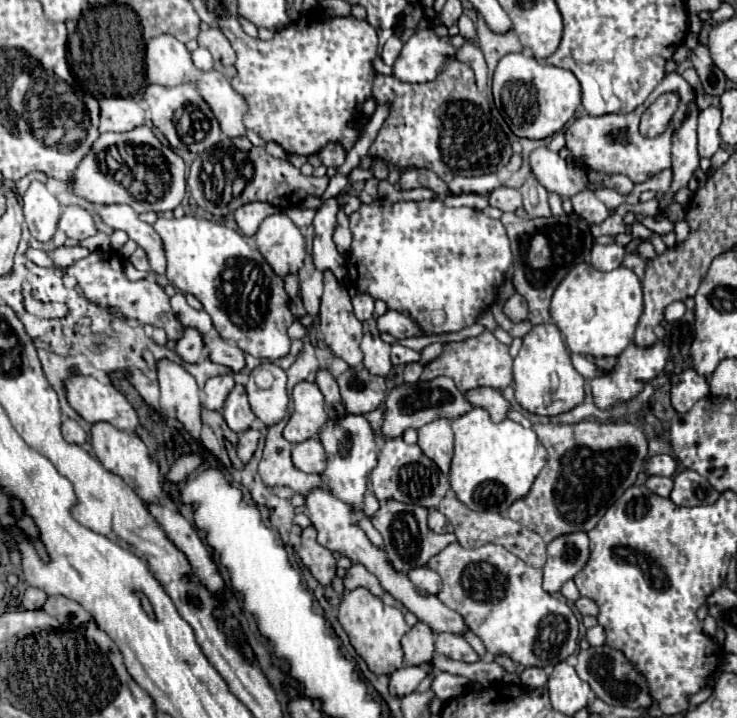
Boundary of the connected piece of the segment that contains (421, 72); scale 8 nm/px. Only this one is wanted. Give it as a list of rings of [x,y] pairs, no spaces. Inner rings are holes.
[[[425,27],[405,43],[393,65],[393,75],[409,83],[433,81],[441,75],[441,69],[455,59],[455,53],[463,43],[465,39],[461,35],[439,37],[431,27]]]

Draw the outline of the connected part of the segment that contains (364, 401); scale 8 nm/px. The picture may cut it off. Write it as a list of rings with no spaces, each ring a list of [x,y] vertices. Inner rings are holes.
[[[363,365],[349,367],[337,377],[337,383],[345,409],[355,415],[367,415],[375,411],[387,397],[385,379],[371,375]]]

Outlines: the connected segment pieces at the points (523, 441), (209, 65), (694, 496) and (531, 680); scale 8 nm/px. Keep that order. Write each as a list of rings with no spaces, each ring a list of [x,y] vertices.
[[[473,407],[469,413],[453,419],[453,433],[455,455],[449,475],[451,489],[457,499],[473,511],[505,513],[515,499],[529,493],[533,479],[547,463],[547,449],[539,443],[533,429],[525,429],[511,419],[493,423],[489,413],[481,407]]]
[[[199,47],[197,51],[193,51],[193,53],[191,53],[191,59],[193,59],[195,67],[201,69],[201,71],[211,71],[211,69],[213,69],[213,57],[211,57],[211,53],[209,53],[207,49],[203,49],[203,47]]]
[[[685,469],[673,477],[675,487],[671,491],[671,501],[675,505],[685,505],[685,507],[697,507],[697,505],[713,505],[721,493],[709,485],[705,477],[699,473]]]
[[[527,667],[523,673],[521,673],[521,685],[523,687],[543,687],[547,683],[547,673],[545,669],[541,667]]]

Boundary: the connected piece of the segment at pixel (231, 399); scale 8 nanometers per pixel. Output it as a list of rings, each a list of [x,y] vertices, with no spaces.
[[[235,385],[233,391],[229,393],[229,397],[225,399],[223,417],[235,433],[247,431],[251,427],[251,423],[255,421],[255,413],[249,405],[249,399],[247,399],[247,393],[245,393],[243,385]]]

